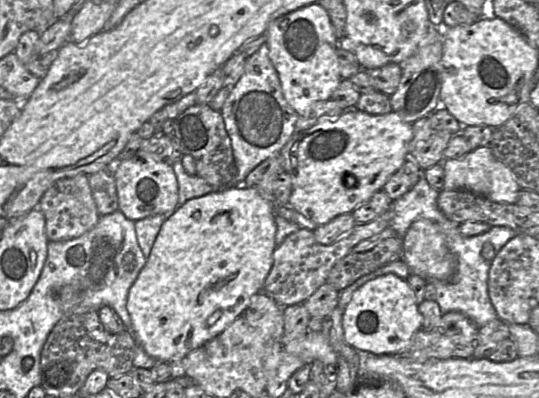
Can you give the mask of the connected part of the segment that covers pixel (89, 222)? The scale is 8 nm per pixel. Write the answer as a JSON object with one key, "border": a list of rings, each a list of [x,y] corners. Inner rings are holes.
{"border":[[[85,174],[55,181],[42,195],[37,208],[45,216],[45,231],[49,241],[66,241],[80,237],[94,228],[100,218],[88,176]]]}

